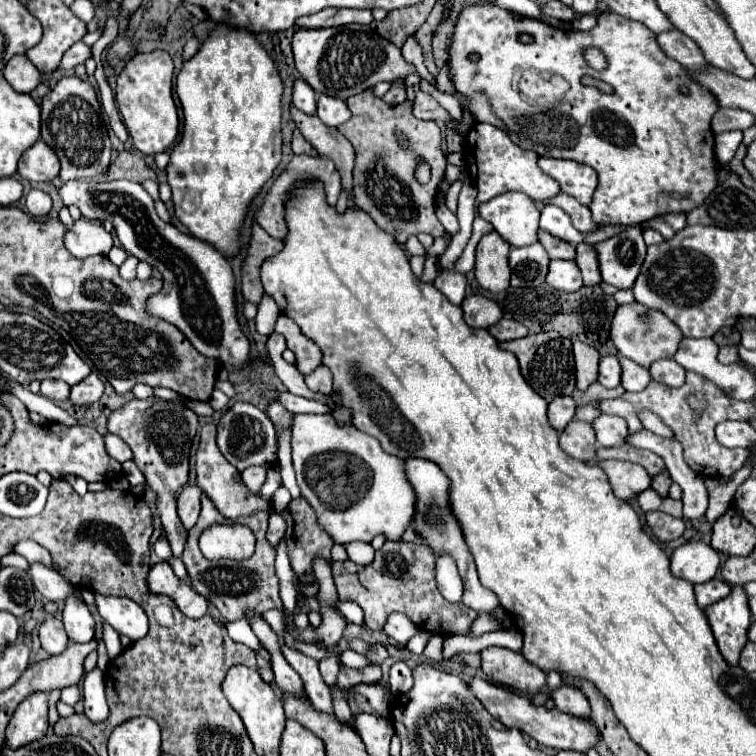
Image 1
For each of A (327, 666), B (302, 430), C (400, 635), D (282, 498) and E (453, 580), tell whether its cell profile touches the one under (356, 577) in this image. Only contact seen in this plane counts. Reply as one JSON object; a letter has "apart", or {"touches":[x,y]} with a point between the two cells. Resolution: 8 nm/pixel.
{"A":"apart","B":{"touches":[393,540]},"C":{"touches":[405,616]},"D":"apart","E":{"touches":[437,587]}}

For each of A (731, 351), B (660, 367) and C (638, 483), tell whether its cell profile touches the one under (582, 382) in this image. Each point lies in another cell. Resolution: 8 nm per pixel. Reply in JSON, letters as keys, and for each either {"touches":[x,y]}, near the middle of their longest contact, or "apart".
{"A":"apart","B":"apart","C":"apart"}

